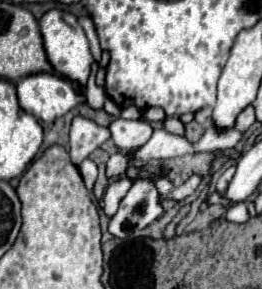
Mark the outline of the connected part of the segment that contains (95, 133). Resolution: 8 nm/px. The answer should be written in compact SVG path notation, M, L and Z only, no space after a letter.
M75 116L71 122L71 160L73 164L81 164L95 148L99 148L107 138L111 136L109 128L97 126L95 122L83 118L83 116Z

